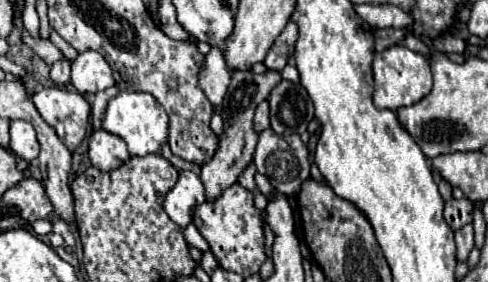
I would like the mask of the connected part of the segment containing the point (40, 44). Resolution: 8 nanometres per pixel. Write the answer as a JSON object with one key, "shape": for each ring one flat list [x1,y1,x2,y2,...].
{"shape":[[29,33,25,34,24,44,32,47,33,50,50,66,56,61,65,58,61,51,57,49,49,39,33,38]]}

